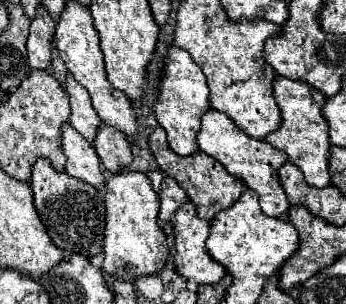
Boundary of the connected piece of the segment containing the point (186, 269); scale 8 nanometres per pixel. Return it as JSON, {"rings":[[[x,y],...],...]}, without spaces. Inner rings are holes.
{"rings":[[[187,201],[173,215],[173,235],[175,235],[175,255],[173,263],[181,277],[193,279],[199,285],[217,283],[225,269],[215,263],[205,249],[205,239],[209,235],[209,221],[195,215],[195,205]]]}

